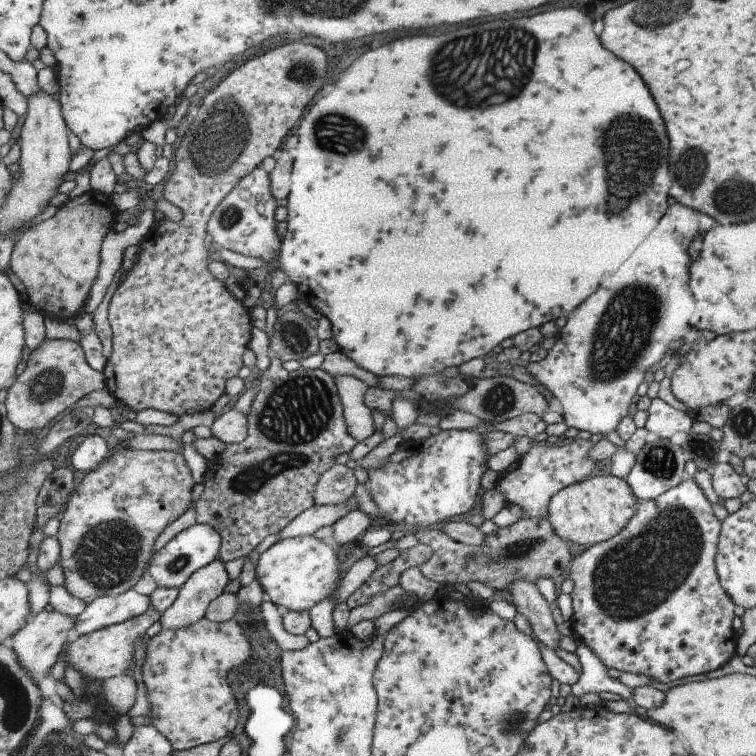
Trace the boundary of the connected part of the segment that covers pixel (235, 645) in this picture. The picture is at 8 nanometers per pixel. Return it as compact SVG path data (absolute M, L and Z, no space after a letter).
M207 617L185 628L162 629L146 644L146 659L141 667L142 682L150 702L150 718L155 728L167 737L175 751L186 751L232 736L239 724L239 702L227 682L233 666L251 658L251 642L237 620L224 623Z

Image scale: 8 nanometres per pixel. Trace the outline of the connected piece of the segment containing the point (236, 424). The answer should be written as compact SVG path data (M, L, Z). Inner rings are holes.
M233 407L213 422L211 434L221 440L221 442L228 444L238 443L247 438L249 429L248 416Z

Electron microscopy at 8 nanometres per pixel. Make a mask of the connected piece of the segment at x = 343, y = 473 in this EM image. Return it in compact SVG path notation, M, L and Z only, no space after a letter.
M338 462L331 470L328 470L320 480L316 488L316 504L330 505L344 503L357 490L357 478L355 470Z

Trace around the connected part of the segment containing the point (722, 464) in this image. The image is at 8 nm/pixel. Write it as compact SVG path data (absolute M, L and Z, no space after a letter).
M722 458L710 466L709 472L713 490L721 500L737 498L745 492L747 478L735 473L731 465Z

